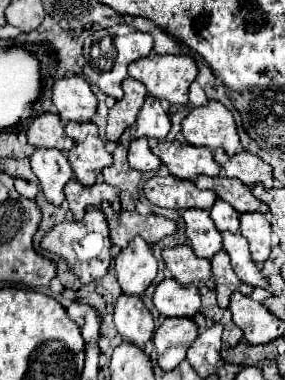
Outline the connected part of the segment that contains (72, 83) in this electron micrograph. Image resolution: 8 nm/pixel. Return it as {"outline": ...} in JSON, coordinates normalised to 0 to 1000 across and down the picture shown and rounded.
{"outline":[[[284,200],[200,211],[179,258],[221,321],[312,321],[340,289],[340,258]]]}

